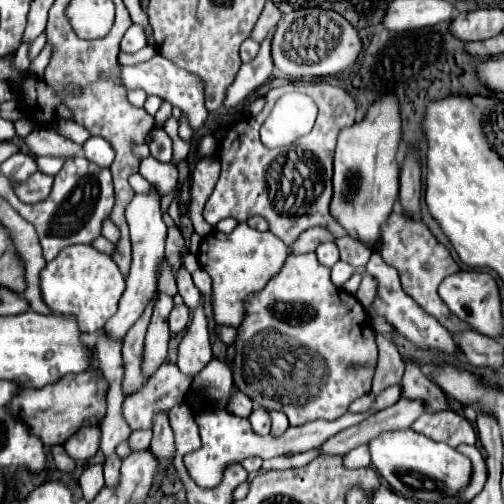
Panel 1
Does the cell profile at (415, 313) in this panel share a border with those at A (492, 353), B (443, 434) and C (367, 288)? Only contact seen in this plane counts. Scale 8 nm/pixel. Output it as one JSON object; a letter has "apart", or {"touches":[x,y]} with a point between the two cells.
{"A":{"touches":[456,345]},"B":"apart","C":{"touches":[375,286]}}

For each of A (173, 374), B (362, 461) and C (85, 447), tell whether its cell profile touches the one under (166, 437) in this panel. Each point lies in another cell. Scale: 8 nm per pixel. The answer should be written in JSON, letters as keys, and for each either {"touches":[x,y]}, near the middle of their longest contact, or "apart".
{"A":{"touches":[154,418]},"B":"apart","C":"apart"}

